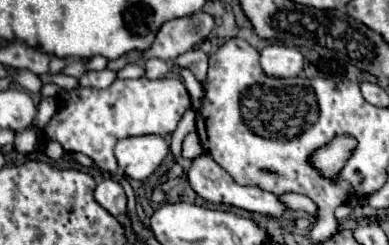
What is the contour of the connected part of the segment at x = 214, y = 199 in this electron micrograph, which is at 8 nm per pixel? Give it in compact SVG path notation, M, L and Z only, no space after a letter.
M200 155L192 161L192 165L188 169L188 183L204 201L208 201L212 205L232 205L232 207L238 207L238 209L244 209L244 211L250 211L250 213L258 213L258 215L268 215L268 217L274 217L274 219L280 219L286 211L286 205L280 201L278 195L264 191L256 185L238 185L208 155Z

